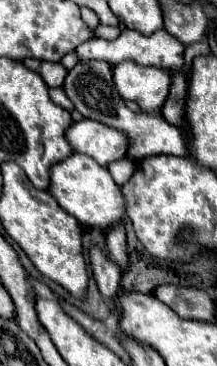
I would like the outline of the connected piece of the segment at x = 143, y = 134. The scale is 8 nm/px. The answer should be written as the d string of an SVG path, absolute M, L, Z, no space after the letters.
M79 61L65 77L63 89L67 97L73 101L75 109L89 119L107 123L109 127L115 127L123 131L129 137L129 159L145 159L153 155L177 155L177 157L189 157L189 145L187 135L179 131L177 127L169 125L159 113L133 113L127 109L125 101L115 89L113 83L113 65L107 61Z

